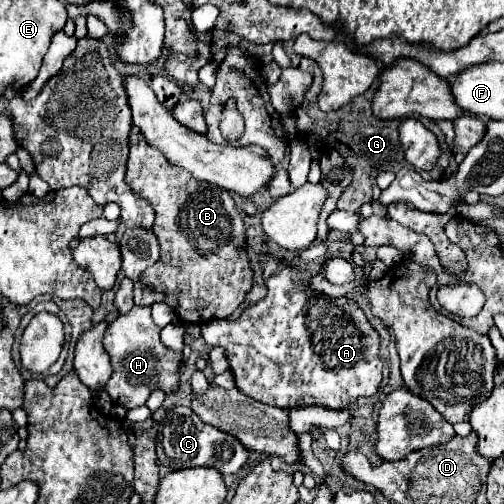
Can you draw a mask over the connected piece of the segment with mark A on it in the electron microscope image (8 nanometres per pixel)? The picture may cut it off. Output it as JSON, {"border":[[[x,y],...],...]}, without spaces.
{"border":[[[261,253],[257,255],[257,261],[261,265],[279,265],[277,273],[265,279],[265,285],[269,289],[267,297],[241,313],[239,319],[211,319],[201,325],[205,343],[225,349],[237,389],[247,397],[281,409],[303,405],[347,409],[357,401],[357,397],[375,395],[381,385],[383,369],[383,361],[379,357],[379,335],[369,325],[365,313],[357,307],[357,303],[347,297],[335,299],[311,289],[303,289],[309,287],[307,281],[311,279],[311,273],[293,269],[285,263],[285,259],[273,253]]]}

